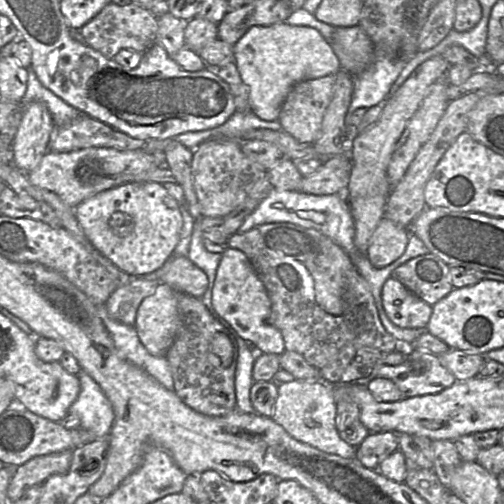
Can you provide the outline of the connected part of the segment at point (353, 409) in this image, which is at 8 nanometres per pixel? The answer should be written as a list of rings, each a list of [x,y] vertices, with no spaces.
[[[337,400],[336,428],[339,436],[349,445],[357,447],[370,434],[361,423],[358,406],[350,400]]]

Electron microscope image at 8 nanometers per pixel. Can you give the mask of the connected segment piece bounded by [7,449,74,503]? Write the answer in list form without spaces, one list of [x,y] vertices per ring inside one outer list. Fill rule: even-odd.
[[[74,449],[33,457],[15,467],[7,489],[9,503],[18,500],[31,486],[44,483],[50,476],[69,470]]]

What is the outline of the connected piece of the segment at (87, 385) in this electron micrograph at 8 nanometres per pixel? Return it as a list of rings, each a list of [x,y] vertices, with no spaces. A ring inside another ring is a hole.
[[[85,371],[77,374],[80,381],[80,393],[68,409],[68,414],[76,414],[80,418],[81,428],[93,436],[93,439],[108,439],[114,423],[114,411],[99,384]]]

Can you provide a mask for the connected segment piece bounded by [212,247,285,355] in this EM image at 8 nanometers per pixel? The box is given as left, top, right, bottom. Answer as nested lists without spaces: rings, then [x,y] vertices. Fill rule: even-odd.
[[[227,247],[222,254],[212,291],[212,305],[216,313],[229,323],[242,339],[252,344],[258,353],[281,355],[285,351],[281,332],[270,322],[271,301],[267,290],[242,251]]]

